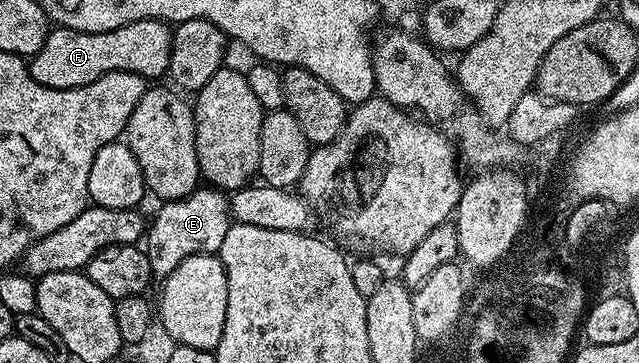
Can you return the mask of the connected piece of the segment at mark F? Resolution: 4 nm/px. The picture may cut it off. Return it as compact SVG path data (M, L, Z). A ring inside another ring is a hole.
M146 18L125 24L121 28L113 28L109 32L81 32L68 26L56 25L48 29L45 44L35 54L30 55L29 69L37 84L45 84L45 88L68 90L85 84L93 84L102 74L109 72L133 72L148 80L159 80L169 71L171 59L172 27L159 18Z

